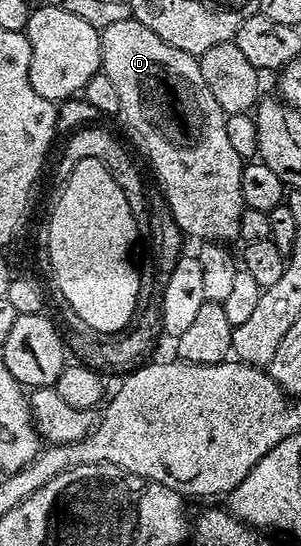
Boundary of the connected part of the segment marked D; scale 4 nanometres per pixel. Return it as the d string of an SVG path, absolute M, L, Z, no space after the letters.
M131 17L100 31L100 64L118 92L119 117L124 118L133 140L148 157L160 181L157 182L159 189L164 191L164 198L181 231L189 239L204 238L200 240L208 244L228 244L231 238L239 239L240 217L246 209L242 200L245 163L226 137L224 109L214 100L214 92L206 88L199 57L182 52L182 48L174 48L174 44L166 44L162 36L154 36L146 24Z

